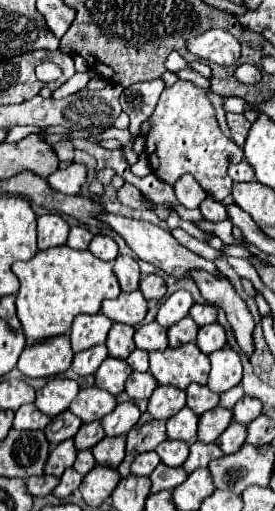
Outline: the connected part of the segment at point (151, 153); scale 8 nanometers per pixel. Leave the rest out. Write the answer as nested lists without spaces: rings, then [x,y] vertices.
[[[176,81],[162,91],[150,121],[152,131],[146,137],[146,153],[152,171],[171,186],[182,175],[190,173],[205,192],[221,203],[231,193],[233,185],[227,174],[228,165],[242,161],[244,151],[220,131],[208,91],[190,81]]]

